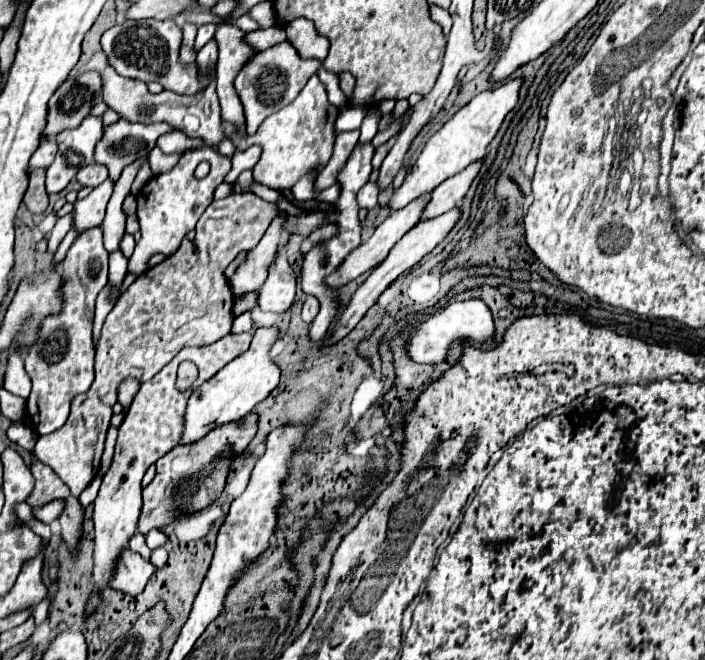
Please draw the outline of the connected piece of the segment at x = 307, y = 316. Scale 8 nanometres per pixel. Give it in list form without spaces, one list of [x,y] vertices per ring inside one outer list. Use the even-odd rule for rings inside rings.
[[[308,297],[306,303],[304,303],[304,307],[302,307],[302,319],[304,319],[306,323],[312,323],[314,317],[318,315],[318,309],[320,309],[318,299],[316,299],[316,297]]]

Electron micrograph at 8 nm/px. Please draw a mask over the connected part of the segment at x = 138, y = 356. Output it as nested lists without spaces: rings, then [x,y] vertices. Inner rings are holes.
[[[252,193],[228,195],[226,199],[212,201],[208,205],[208,209],[202,213],[202,217],[200,217],[200,221],[196,225],[196,239],[190,241],[187,249],[186,239],[184,239],[180,249],[172,257],[166,257],[160,265],[156,265],[154,269],[148,269],[146,273],[142,273],[132,283],[132,287],[122,295],[118,305],[108,313],[106,321],[104,321],[104,327],[102,327],[102,333],[100,333],[100,339],[98,339],[98,345],[96,345],[96,359],[94,359],[96,361],[94,363],[94,375],[96,377],[94,377],[92,387],[86,393],[80,393],[80,395],[76,395],[72,399],[70,417],[68,417],[66,425],[60,427],[60,431],[54,431],[52,435],[38,437],[34,453],[42,463],[36,459],[34,454],[30,463],[35,485],[32,493],[28,495],[26,503],[34,509],[34,507],[44,507],[44,503],[54,501],[54,499],[64,501],[64,511],[60,513],[60,527],[62,527],[62,537],[70,545],[70,549],[76,549],[76,545],[80,543],[80,529],[82,529],[82,521],[84,521],[84,509],[82,509],[82,505],[78,503],[76,497],[90,485],[90,481],[96,477],[96,473],[100,469],[100,457],[102,457],[102,451],[104,451],[104,439],[106,439],[106,431],[108,431],[108,425],[110,425],[112,407],[116,403],[118,385],[128,375],[136,377],[140,381],[150,381],[166,363],[170,363],[174,359],[174,355],[182,347],[204,347],[204,345],[210,345],[212,341],[218,341],[218,339],[222,339],[224,335],[230,333],[230,327],[232,327],[232,321],[234,321],[234,317],[232,317],[234,295],[230,291],[224,269],[238,257],[238,253],[244,247],[256,247],[270,223],[272,223],[272,203],[262,201],[260,197],[256,197]],[[170,267],[174,267],[174,273],[160,275],[160,279],[156,279],[158,273],[166,273]],[[162,293],[164,293],[164,299],[168,299],[168,309],[158,307],[158,311],[156,311],[156,295],[162,295]]]

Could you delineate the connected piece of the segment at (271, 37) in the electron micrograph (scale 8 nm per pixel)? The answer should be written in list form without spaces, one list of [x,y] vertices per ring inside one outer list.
[[[260,29],[260,31],[254,31],[254,33],[248,33],[246,35],[246,41],[258,49],[258,51],[264,51],[264,49],[270,49],[278,43],[284,43],[286,41],[286,35],[284,35],[284,29]]]

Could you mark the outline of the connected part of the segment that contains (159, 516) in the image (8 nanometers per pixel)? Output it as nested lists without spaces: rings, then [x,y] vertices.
[[[250,413],[242,419],[242,423],[236,421],[210,431],[208,439],[196,443],[196,447],[174,447],[170,453],[160,457],[154,479],[142,490],[142,515],[138,523],[140,533],[162,529],[182,513],[194,513],[208,507],[222,493],[230,463],[244,453],[256,435],[256,419],[258,417]]]

